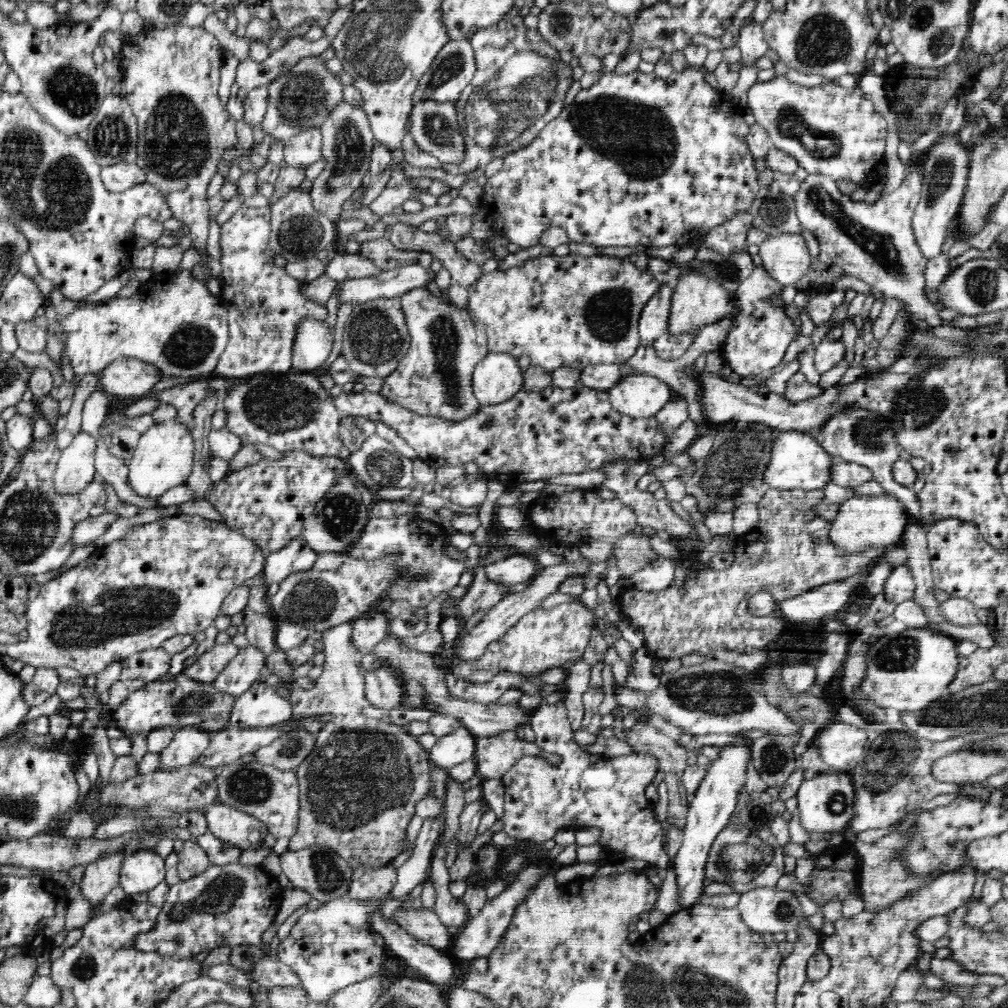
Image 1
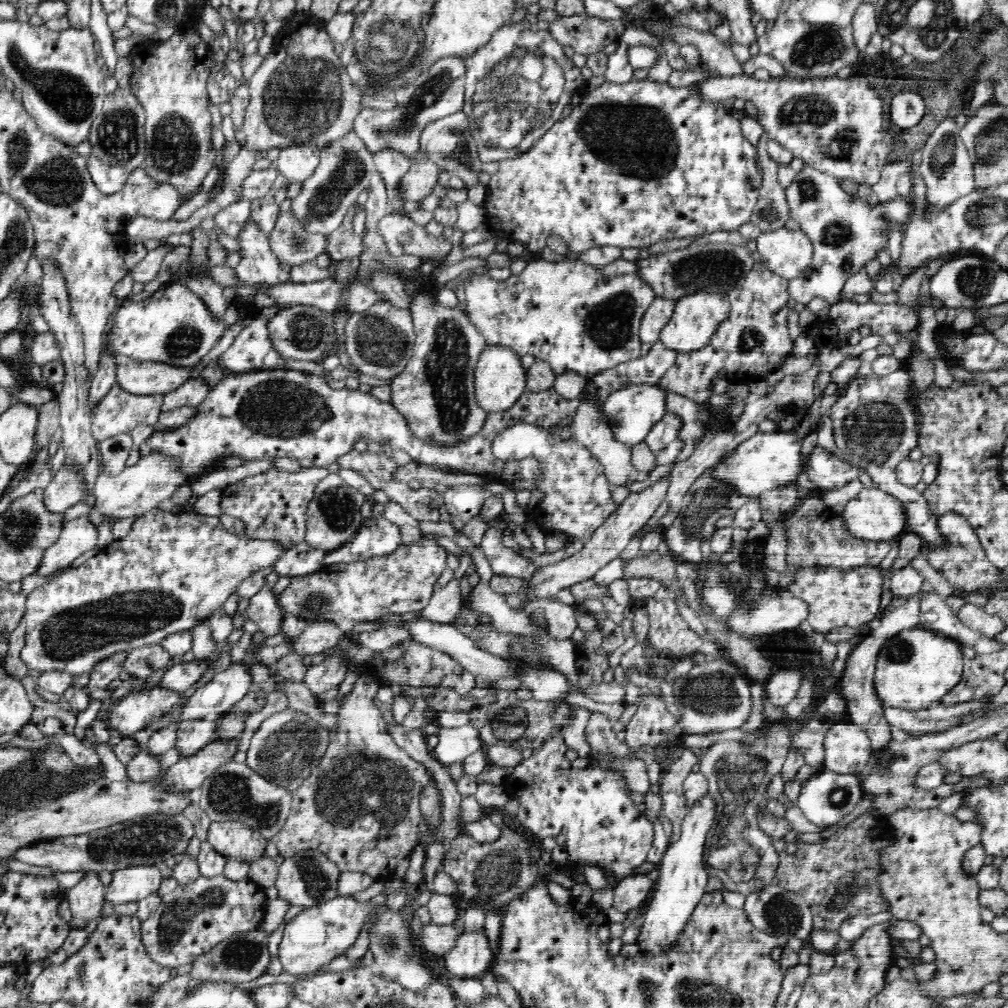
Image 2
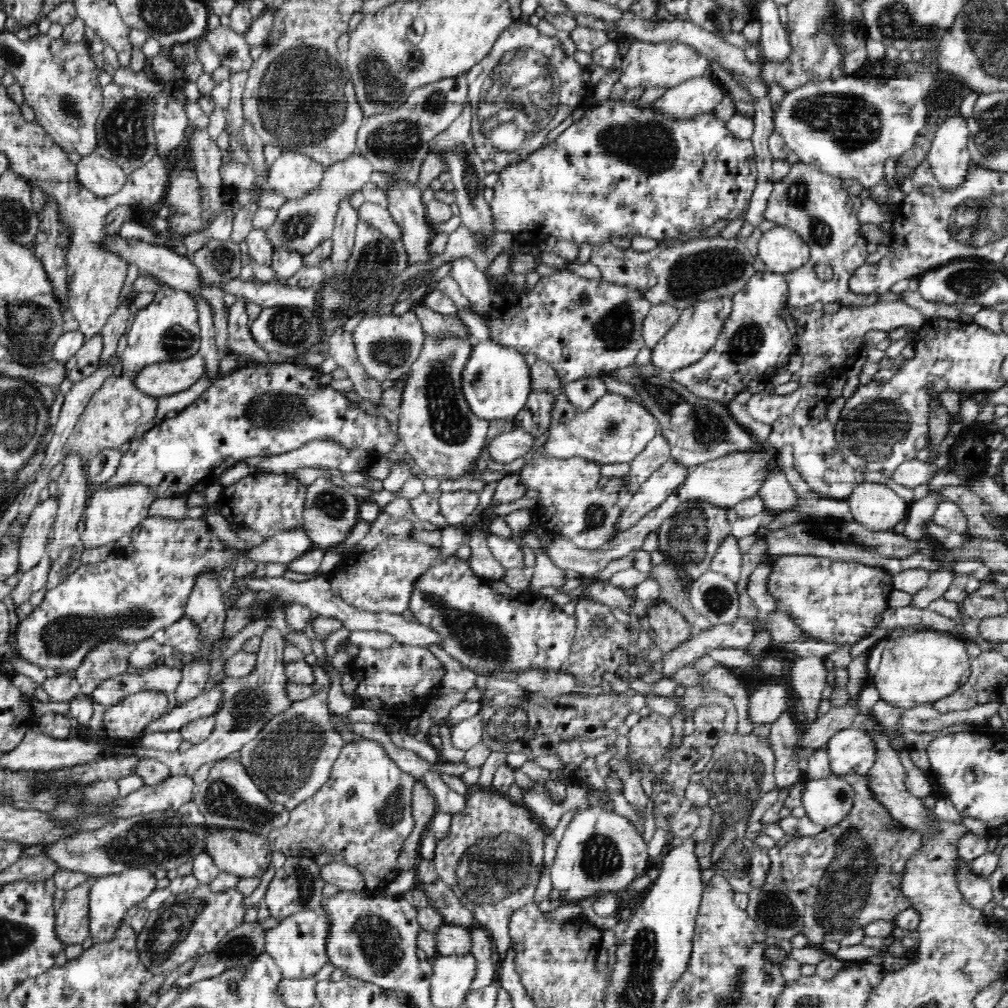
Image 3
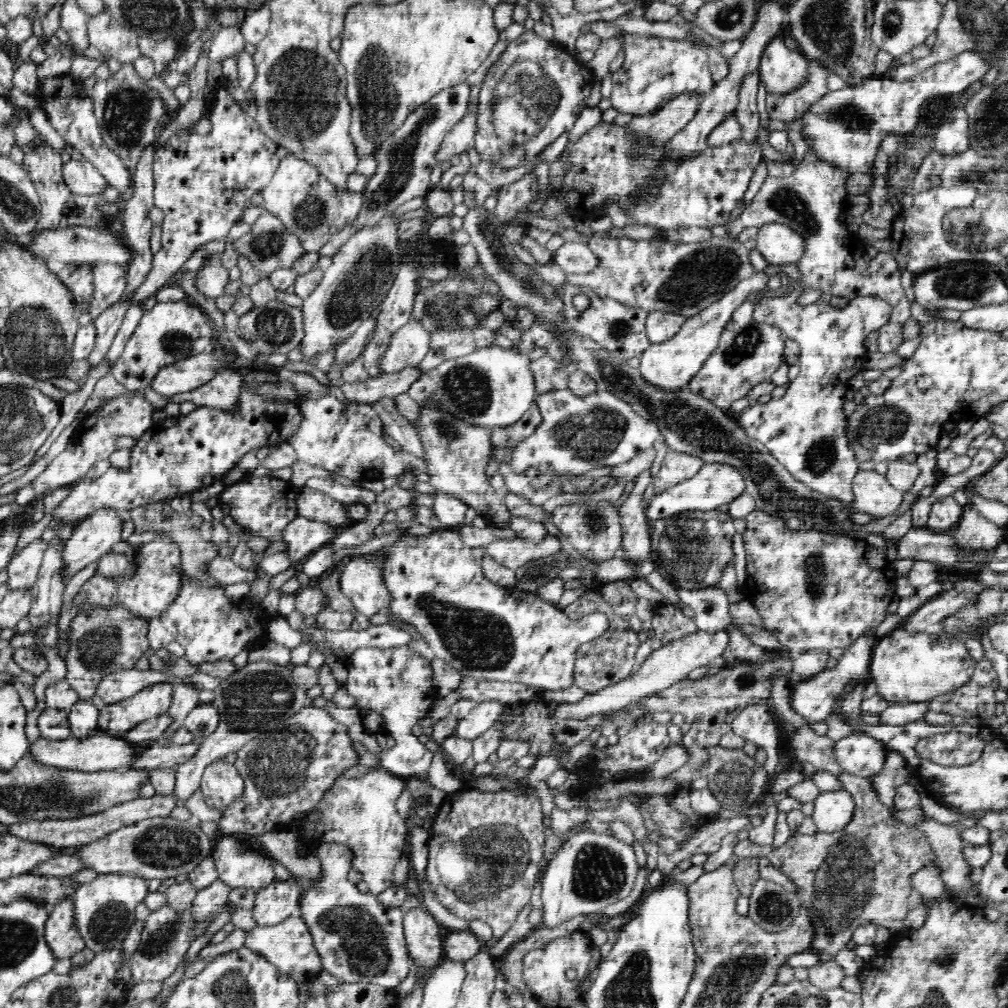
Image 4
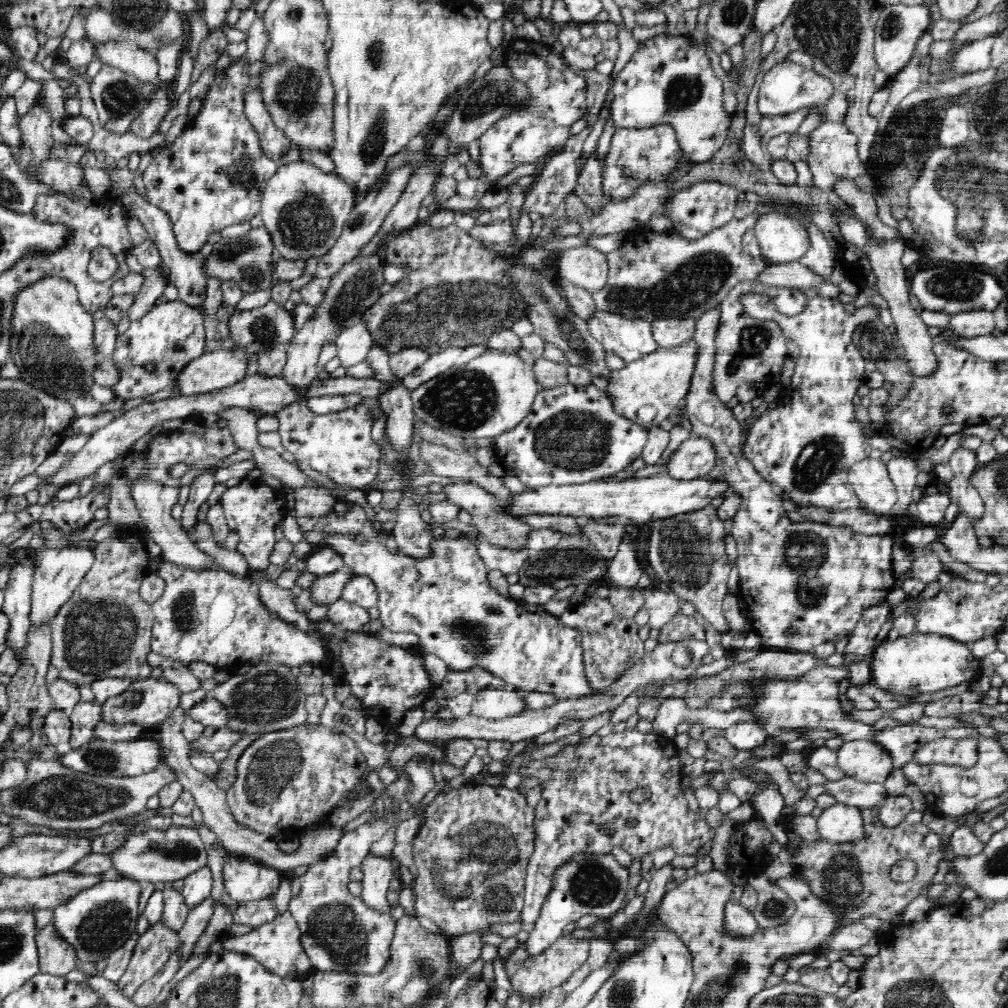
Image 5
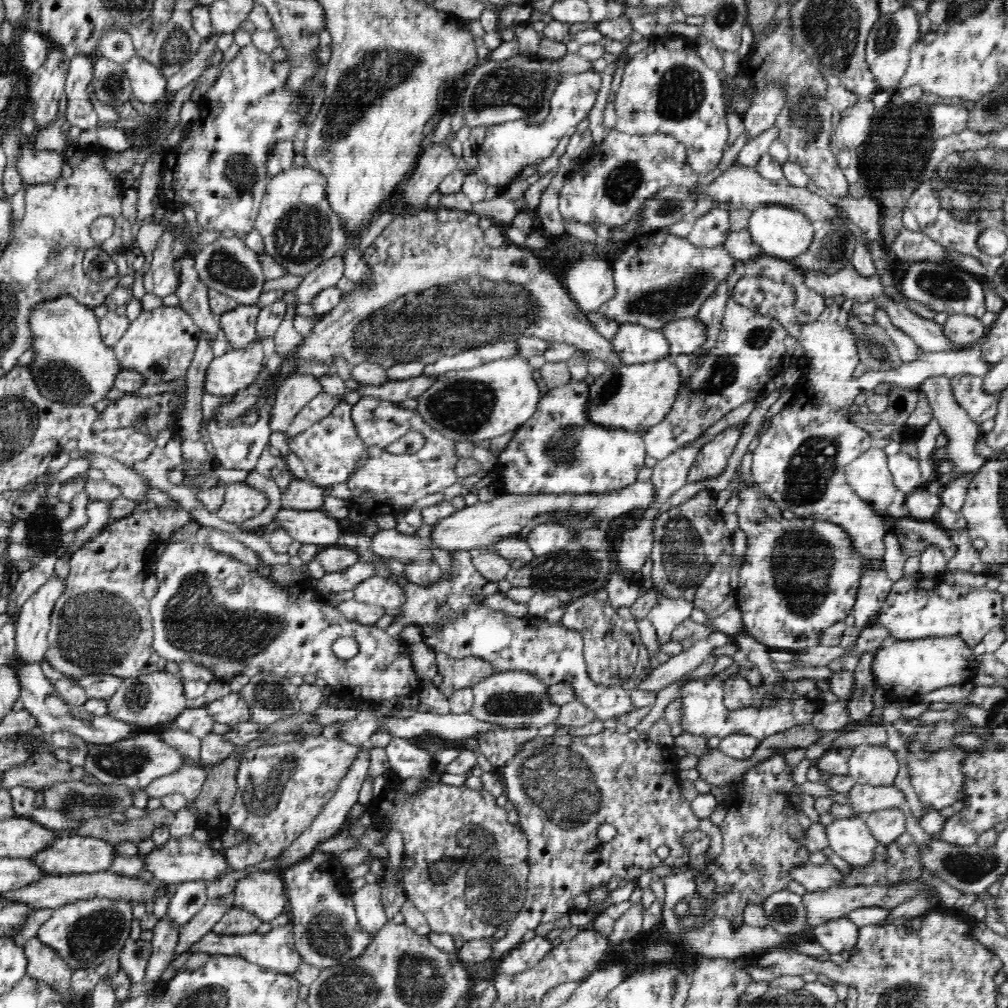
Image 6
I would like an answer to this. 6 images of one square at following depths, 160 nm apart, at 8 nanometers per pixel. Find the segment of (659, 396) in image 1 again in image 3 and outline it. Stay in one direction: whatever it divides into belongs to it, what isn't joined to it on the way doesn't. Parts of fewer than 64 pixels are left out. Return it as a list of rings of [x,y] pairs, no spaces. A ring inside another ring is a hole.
[[[559,391],[552,408],[549,435],[542,440],[542,445],[552,458],[568,460],[577,456],[600,465],[626,464],[631,463],[659,431],[656,417],[632,398],[607,393],[586,411],[575,408],[567,395]]]

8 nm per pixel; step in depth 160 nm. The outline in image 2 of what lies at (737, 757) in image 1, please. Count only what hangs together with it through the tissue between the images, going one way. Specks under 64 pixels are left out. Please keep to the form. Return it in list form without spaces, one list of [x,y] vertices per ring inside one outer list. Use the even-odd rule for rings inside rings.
[[[708,795],[702,796],[686,814],[681,827],[680,840],[669,843],[660,859],[656,890],[650,897],[648,907],[642,909],[644,922],[640,927],[640,935],[635,941],[639,946],[639,953],[649,955],[664,952],[668,946],[672,946],[682,934],[684,926],[688,924],[690,914],[705,896],[709,875],[707,864],[704,863],[704,842],[706,842],[706,834],[714,823],[715,807],[714,800]]]

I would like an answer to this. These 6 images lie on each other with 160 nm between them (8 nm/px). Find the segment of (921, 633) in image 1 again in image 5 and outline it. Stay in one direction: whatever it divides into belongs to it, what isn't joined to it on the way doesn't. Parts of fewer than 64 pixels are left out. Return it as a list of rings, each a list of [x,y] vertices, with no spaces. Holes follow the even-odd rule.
[[[914,632],[911,635],[900,636],[896,640],[886,639],[874,649],[871,660],[872,682],[890,694],[914,697],[919,694],[940,692],[940,690],[946,690],[952,686],[961,688],[964,682],[970,684],[981,672],[982,660],[972,654],[967,643],[961,643],[940,635]]]

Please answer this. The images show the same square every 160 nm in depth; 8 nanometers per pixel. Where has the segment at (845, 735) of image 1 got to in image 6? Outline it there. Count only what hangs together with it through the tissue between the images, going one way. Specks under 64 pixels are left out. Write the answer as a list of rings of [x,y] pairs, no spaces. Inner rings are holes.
[[[861,745],[854,748],[848,760],[849,776],[857,784],[891,786],[897,777],[896,753],[885,745]]]

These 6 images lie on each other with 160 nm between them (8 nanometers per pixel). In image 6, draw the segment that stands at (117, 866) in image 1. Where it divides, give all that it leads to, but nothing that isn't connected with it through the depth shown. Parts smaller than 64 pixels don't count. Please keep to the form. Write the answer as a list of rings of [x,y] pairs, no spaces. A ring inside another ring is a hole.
[[[30,937],[23,946],[27,956],[27,975],[51,984],[55,992],[68,992],[72,970],[67,962],[57,955],[57,950],[46,946],[38,937]]]

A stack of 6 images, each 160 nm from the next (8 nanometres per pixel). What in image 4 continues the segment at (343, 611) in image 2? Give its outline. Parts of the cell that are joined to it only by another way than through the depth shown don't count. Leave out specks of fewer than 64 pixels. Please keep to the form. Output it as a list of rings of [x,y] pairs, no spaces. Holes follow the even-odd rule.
[[[391,547],[382,548],[370,554],[348,558],[340,570],[339,583],[344,596],[352,601],[360,614],[370,618],[382,608],[388,608],[391,591],[387,588],[383,568],[386,567],[386,552]]]

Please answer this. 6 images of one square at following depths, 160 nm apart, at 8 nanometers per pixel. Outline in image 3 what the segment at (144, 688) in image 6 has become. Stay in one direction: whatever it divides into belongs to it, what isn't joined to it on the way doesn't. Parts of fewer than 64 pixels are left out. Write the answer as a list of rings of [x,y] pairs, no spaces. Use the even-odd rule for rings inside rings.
[[[162,691],[136,692],[107,707],[103,715],[105,737],[132,739],[142,735],[148,723],[165,714],[171,695]]]

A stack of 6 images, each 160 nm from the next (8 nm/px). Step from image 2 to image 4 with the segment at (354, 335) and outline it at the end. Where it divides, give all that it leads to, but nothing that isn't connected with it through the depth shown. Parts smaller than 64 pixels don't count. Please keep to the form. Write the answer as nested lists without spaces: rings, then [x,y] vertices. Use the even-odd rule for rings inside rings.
[[[411,319],[391,337],[391,346],[378,360],[382,374],[397,373],[405,368],[416,367],[428,354],[431,334],[422,323]]]

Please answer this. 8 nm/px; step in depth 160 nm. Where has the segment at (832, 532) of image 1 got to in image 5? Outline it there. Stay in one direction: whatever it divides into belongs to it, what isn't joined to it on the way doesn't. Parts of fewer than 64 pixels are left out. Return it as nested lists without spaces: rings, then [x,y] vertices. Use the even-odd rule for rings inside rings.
[[[867,457],[853,464],[847,479],[860,499],[861,509],[866,512],[888,515],[897,502],[896,487],[882,459]]]

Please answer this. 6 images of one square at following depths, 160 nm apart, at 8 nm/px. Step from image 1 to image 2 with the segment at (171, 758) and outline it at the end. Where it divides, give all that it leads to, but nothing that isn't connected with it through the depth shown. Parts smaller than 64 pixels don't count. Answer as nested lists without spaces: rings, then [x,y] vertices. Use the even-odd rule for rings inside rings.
[[[209,718],[179,721],[175,747],[180,751],[181,758],[196,755],[208,744],[218,740],[216,737],[217,723]]]

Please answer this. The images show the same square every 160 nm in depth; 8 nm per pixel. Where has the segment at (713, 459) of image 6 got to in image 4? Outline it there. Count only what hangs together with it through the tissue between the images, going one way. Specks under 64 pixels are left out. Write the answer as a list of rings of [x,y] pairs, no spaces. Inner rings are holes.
[[[668,450],[654,477],[655,493],[692,478],[702,466],[704,466],[702,459],[694,455]]]

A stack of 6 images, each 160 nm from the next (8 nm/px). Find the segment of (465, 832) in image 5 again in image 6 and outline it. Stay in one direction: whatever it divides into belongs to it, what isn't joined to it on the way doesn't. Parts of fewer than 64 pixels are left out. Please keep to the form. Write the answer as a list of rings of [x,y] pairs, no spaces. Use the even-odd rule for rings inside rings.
[[[401,781],[388,782],[384,792],[372,798],[368,812],[380,828],[387,831],[398,829],[402,833],[403,859],[412,858],[415,862],[412,870],[404,870],[402,881],[406,897],[422,912],[431,932],[452,935],[458,950],[468,940],[482,936],[491,936],[492,940],[492,935],[500,928],[508,928],[522,910],[529,876],[529,840],[519,824],[508,822],[508,812],[499,808],[492,794],[485,790],[476,792],[466,786],[447,786],[441,782],[420,794],[408,794]]]

